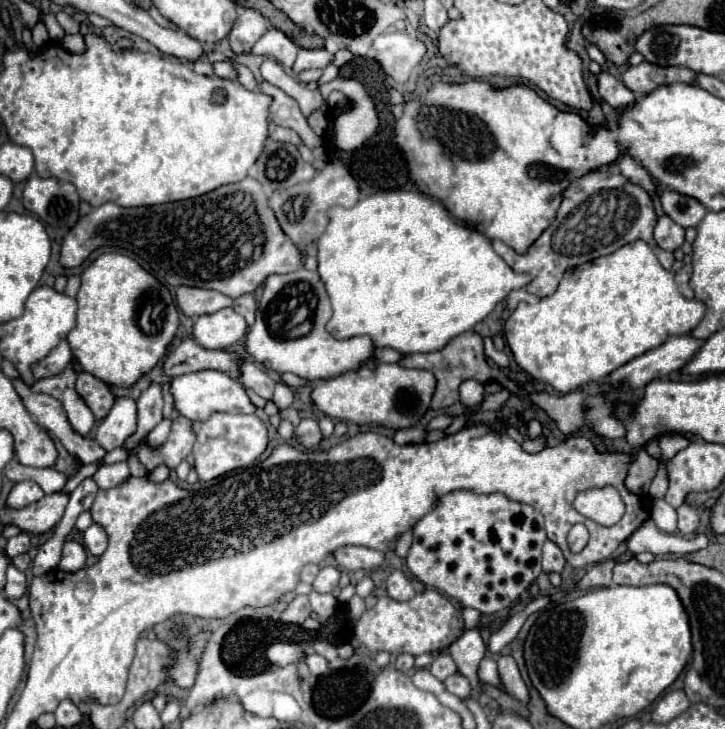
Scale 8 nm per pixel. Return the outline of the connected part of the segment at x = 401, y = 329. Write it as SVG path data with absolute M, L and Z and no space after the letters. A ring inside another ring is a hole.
M388 190L388 192L376 192L374 196L368 196L364 200L360 200L358 204L350 206L350 208L344 208L344 200L342 200L342 206L334 206L328 210L328 216L330 216L330 224L326 228L326 232L320 236L318 240L318 274L322 278L322 282L326 284L326 290L328 290L328 296L330 296L330 302L332 302L332 318L330 322L326 324L326 330L338 338L338 340L348 340L348 338L354 338L354 336L360 336L360 334L368 334L372 336L374 344L378 348L394 348L398 352L404 352L404 354L416 354L416 352L432 352L432 350L438 350L438 348L444 348L444 344L462 334L462 332L468 332L472 330L478 322L482 322L494 308L498 302L506 300L506 296L512 292L512 290L518 290L518 288L524 288L530 284L532 276L530 274L518 274L514 272L492 248L492 242L490 238L486 238L484 234L480 234L478 230L470 228L470 226L464 226L464 224L458 224L454 220L450 220L446 208L442 204L438 204L436 198L430 198L430 196L424 196L420 194L418 190Z

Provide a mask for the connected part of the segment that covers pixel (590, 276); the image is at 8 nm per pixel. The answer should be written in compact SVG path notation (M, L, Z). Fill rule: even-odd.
M636 240L610 256L568 270L558 290L538 304L520 302L504 332L518 366L566 394L658 348L668 336L690 334L704 310L700 300L688 300L678 292L674 274L660 266L644 240Z

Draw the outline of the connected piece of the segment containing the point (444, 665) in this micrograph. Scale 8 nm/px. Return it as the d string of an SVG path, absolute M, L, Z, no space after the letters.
M438 654L434 658L434 662L430 664L430 672L440 678L440 680L446 680L448 676L452 676L456 672L456 664L454 660L448 656L448 654Z

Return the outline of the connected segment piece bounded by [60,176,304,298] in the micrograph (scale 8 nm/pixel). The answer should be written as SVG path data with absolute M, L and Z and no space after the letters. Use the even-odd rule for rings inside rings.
M244 178L236 184L226 184L192 200L180 200L172 204L152 206L152 208L122 208L114 202L106 202L94 208L90 214L80 216L66 236L62 238L60 264L64 268L78 268L84 260L100 246L128 246L128 252L148 260L148 266L156 272L158 280L168 286L196 286L204 290L216 290L230 298L256 292L266 276L270 274L288 274L304 264L302 250L282 232L278 220L274 220L274 210L268 204L268 196L262 190L262 184L254 178Z

